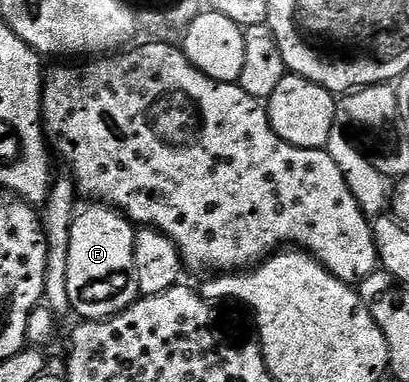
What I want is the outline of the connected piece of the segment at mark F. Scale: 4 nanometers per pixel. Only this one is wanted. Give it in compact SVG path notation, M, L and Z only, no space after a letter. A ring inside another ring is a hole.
M92 203L89 209L81 208L72 221L70 231L70 263L66 271L66 291L70 295L71 312L77 313L77 318L85 321L105 321L129 309L141 296L136 282L136 268L134 267L134 246L136 246L136 229L133 222L110 205Z

